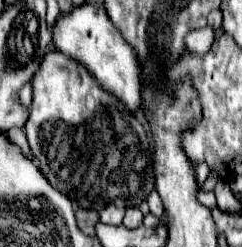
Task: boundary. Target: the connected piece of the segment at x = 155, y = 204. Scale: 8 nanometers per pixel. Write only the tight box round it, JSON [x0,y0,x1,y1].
[147,191,163,217]

